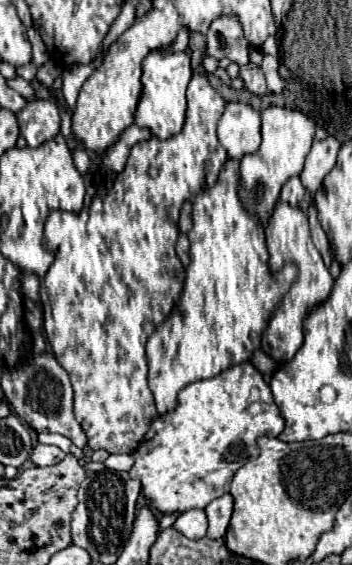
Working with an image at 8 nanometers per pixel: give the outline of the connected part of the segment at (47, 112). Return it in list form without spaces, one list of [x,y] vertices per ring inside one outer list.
[[[35,99],[29,101],[25,109],[17,113],[17,123],[21,135],[27,139],[29,147],[39,147],[41,143],[53,139],[59,133],[61,117],[53,101]]]

